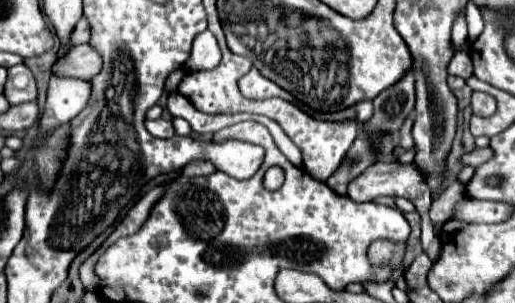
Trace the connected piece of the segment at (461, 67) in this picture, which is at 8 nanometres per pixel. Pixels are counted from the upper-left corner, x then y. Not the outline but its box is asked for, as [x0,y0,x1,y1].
[449,50,473,78]

